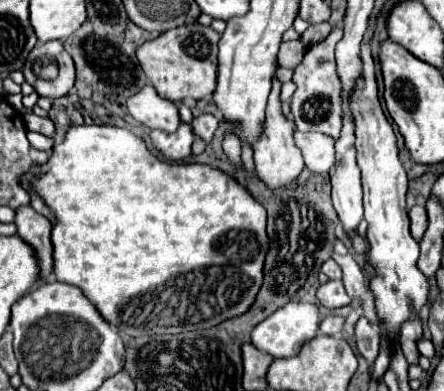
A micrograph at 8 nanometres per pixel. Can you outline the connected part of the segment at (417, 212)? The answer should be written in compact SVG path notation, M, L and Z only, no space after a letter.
M412 206L408 214L410 214L410 222L412 222L412 236L414 236L414 240L420 242L420 238L426 232L426 224L428 224L426 208L424 206Z

